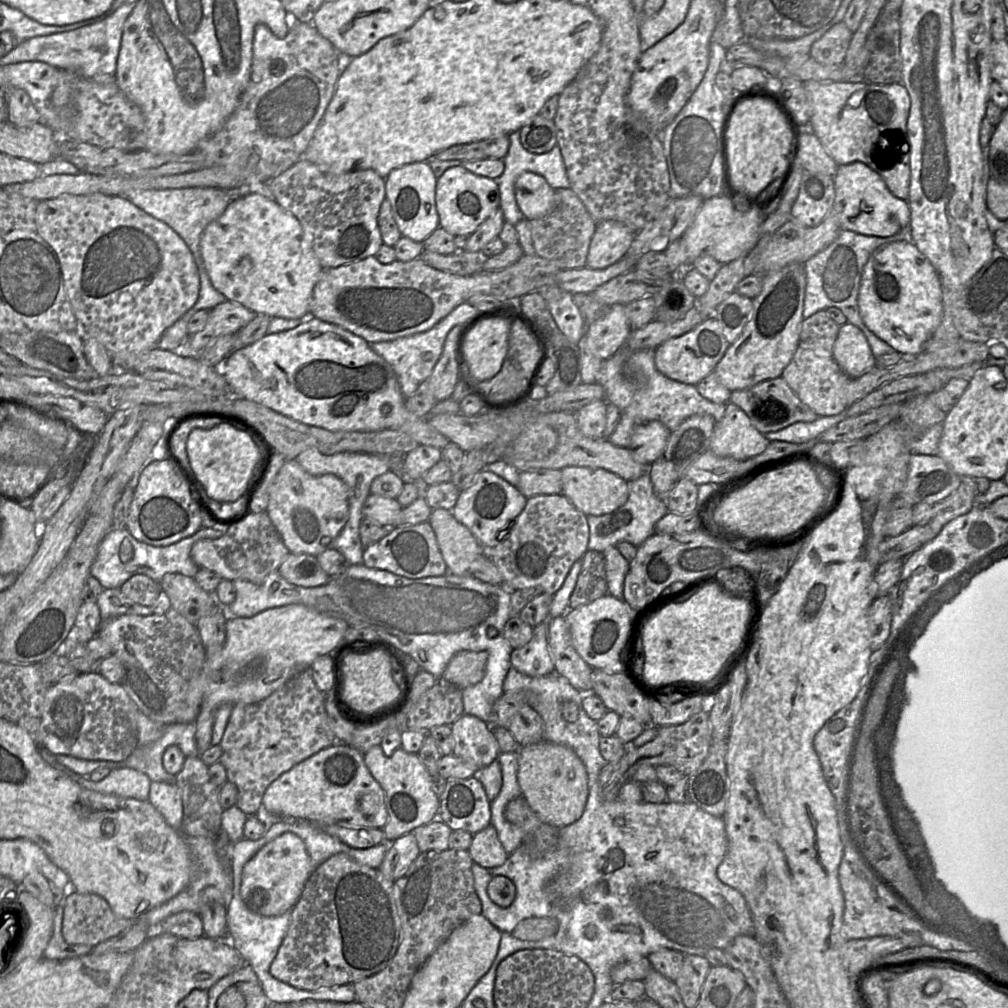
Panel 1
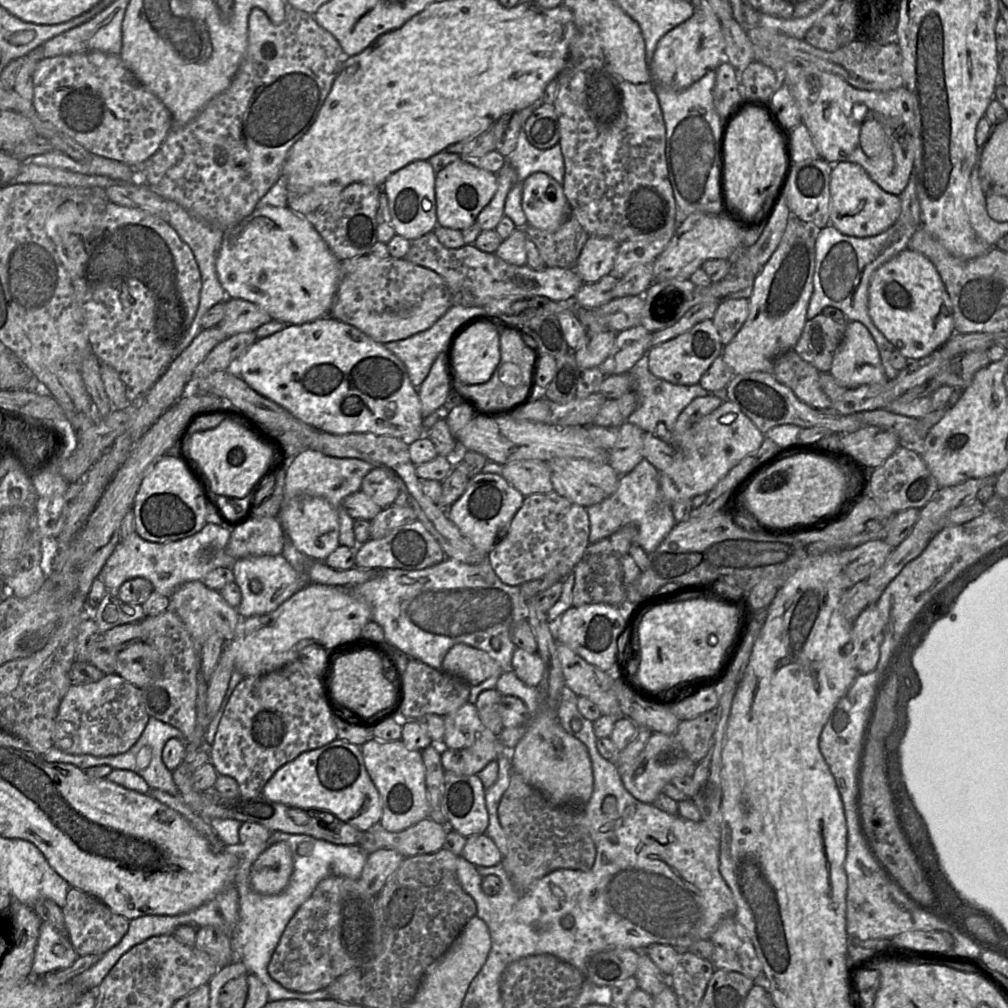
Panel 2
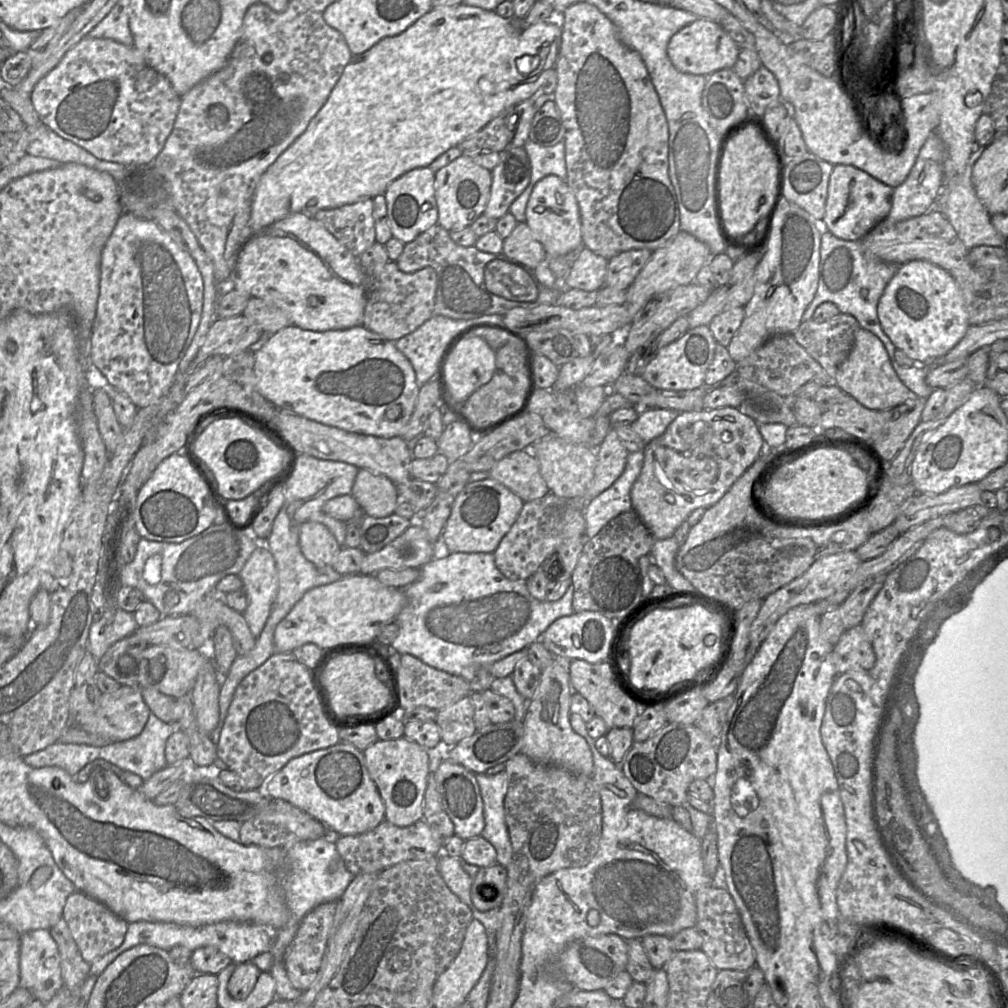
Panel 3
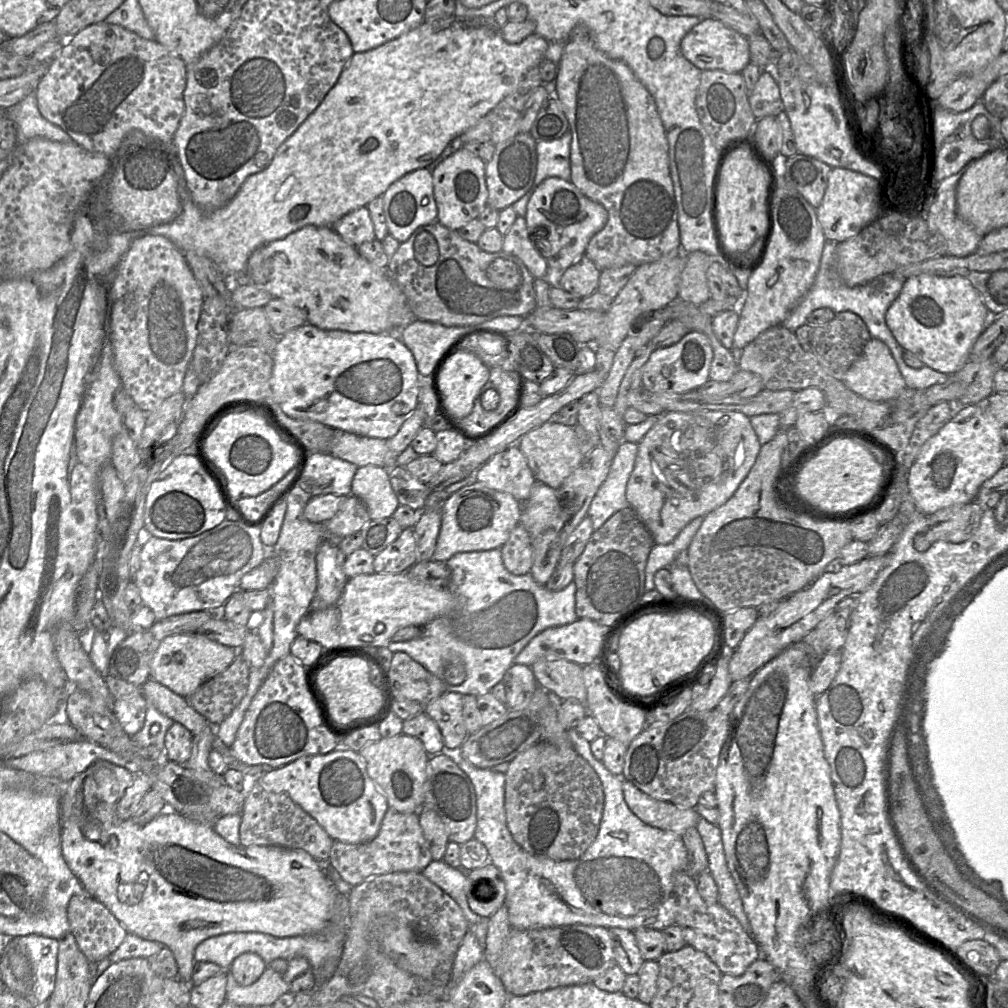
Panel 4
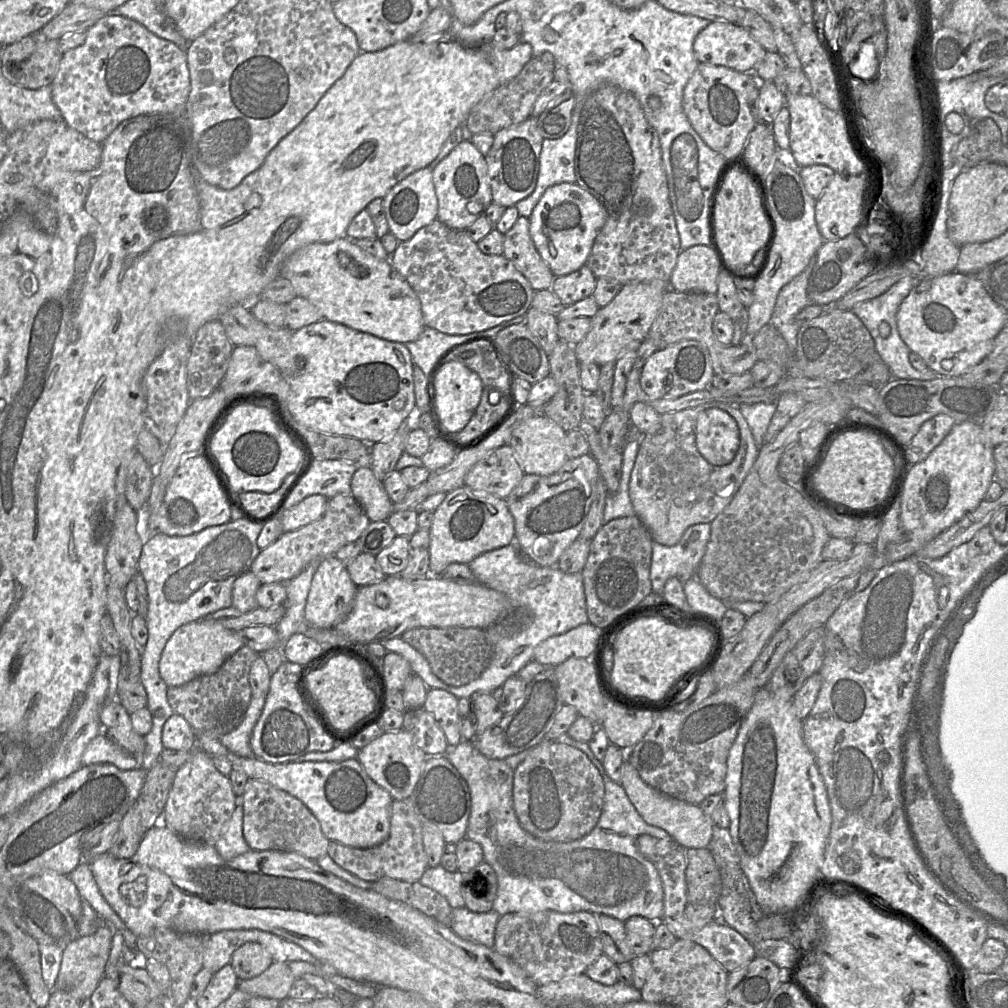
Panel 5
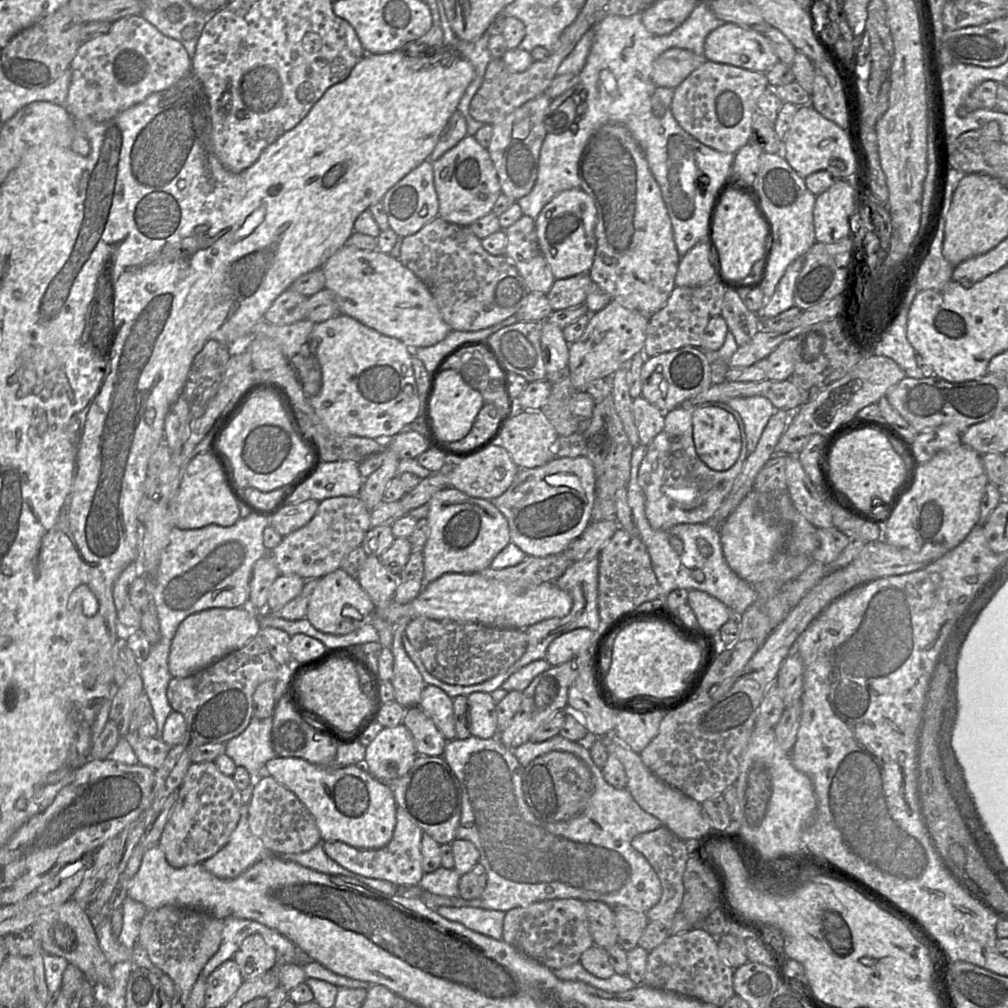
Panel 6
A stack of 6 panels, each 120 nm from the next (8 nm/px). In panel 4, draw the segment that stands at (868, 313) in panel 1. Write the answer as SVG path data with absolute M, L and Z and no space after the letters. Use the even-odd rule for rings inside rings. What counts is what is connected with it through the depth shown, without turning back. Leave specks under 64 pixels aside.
M920 274L905 280L885 321L904 350L917 356L925 366L953 375L969 361L976 340L994 322L994 313L987 309L968 279Z

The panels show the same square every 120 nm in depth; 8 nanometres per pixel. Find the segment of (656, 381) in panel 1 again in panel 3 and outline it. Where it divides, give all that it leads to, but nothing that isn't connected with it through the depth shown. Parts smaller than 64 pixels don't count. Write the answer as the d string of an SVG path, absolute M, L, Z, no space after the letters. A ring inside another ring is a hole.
M652 408L639 414L630 426L645 444L661 436L680 412L672 409Z

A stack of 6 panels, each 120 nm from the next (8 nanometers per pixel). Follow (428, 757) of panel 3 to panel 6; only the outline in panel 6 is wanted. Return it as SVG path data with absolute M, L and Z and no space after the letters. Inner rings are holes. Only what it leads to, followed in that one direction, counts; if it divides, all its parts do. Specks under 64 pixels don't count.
M399 724L383 728L366 747L363 765L379 781L393 781L407 774L417 757L411 732Z

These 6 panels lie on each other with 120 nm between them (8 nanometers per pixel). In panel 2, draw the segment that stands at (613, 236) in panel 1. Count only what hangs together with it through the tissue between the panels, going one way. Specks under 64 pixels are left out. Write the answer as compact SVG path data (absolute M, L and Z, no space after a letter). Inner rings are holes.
M589 236L574 266L583 283L596 282L611 272L618 247L610 237Z

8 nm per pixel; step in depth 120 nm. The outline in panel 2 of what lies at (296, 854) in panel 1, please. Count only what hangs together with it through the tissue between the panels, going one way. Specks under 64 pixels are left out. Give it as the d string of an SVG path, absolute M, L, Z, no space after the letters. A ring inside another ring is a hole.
M279 841L264 850L253 863L250 885L259 894L276 895L286 888L292 872L291 848Z

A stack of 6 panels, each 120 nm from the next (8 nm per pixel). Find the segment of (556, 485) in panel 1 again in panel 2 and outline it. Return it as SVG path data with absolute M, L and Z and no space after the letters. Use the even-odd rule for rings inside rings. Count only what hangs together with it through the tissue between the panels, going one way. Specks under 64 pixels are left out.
M519 460L503 466L501 476L524 497L553 491L547 462Z

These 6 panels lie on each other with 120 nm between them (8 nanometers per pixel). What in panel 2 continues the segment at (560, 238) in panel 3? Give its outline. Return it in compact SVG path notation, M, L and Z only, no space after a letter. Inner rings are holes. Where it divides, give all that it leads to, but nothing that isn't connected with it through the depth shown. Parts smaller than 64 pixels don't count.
M544 172L525 179L521 205L528 225L545 231L557 230L571 214L563 186Z

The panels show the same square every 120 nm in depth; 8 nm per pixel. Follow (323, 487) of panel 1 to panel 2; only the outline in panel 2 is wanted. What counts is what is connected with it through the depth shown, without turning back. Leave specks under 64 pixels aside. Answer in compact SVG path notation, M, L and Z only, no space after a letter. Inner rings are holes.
M297 497L283 500L277 516L286 538L294 547L315 561L324 561L339 546L339 518L331 504L321 497Z

